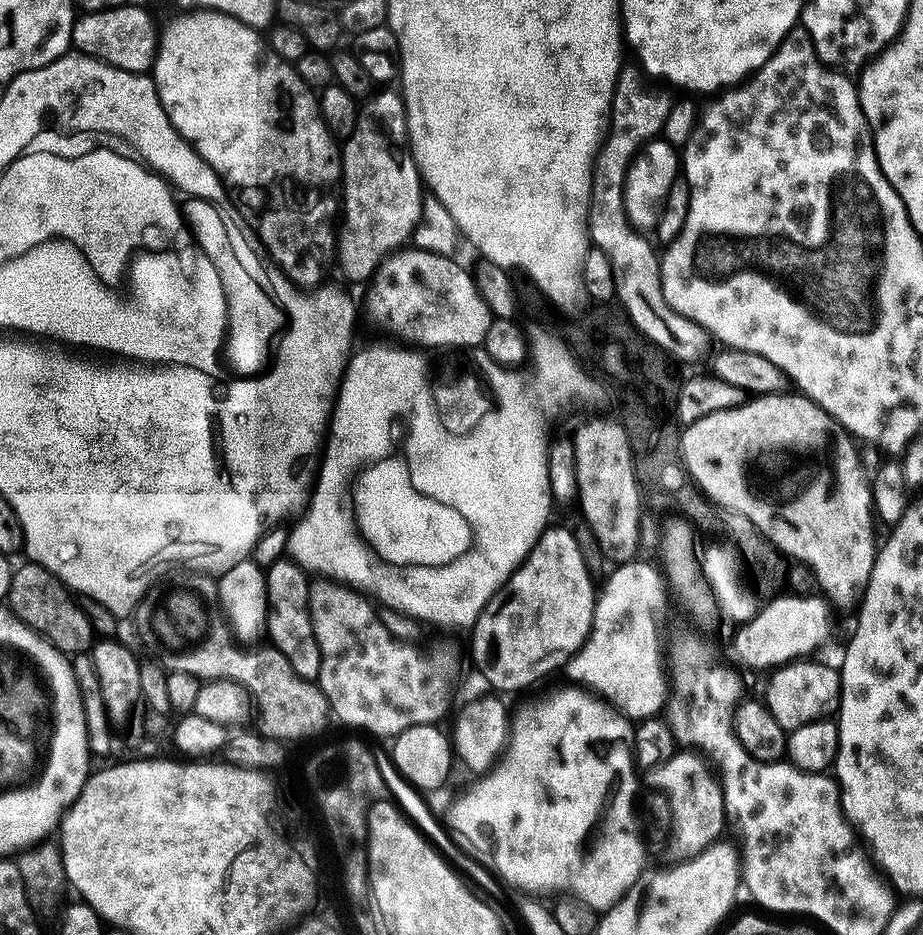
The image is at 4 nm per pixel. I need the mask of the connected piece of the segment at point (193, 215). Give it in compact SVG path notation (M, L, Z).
M185 199L182 215L196 247L204 251L210 262L214 262L214 270L218 270L218 278L222 282L222 290L228 303L226 360L232 363L232 368L236 371L233 373L251 378L269 363L274 337L281 331L286 320L281 305L272 301L271 294L260 285L261 281L250 275L238 254L234 254L234 246L230 246L230 234L226 234L226 226L222 222L222 212L210 201Z

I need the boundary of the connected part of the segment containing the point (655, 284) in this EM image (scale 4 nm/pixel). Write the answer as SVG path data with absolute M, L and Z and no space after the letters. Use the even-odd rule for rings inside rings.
M621 67L620 76L616 79L612 106L610 109L610 123L606 129L604 143L600 145L600 152L596 156L596 165L592 167L592 197L588 207L588 235L591 243L601 248L614 270L616 279L616 296L620 300L619 307L623 309L632 325L640 331L646 339L652 341L661 352L667 354L673 361L676 360L700 360L704 355L709 355L708 347L714 344L713 337L709 336L706 329L698 326L690 318L678 314L666 302L662 294L662 282L660 281L660 256L652 249L653 241L647 240L647 235L641 234L633 228L624 209L624 183L628 167L632 164L637 152L650 140L655 140L664 131L664 123L673 106L673 97L668 97L664 92L655 92L648 88L645 73L639 67Z

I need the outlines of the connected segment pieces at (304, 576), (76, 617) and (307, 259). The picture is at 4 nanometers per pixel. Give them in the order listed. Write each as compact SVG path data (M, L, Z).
M281 558L267 565L268 577L268 623L266 636L271 647L277 648L290 662L290 666L304 680L315 681L320 674L320 651L314 638L312 619L308 613L308 590L310 576L299 564Z
M24 562L21 568L19 565L13 571L6 604L24 625L35 630L39 636L43 636L58 651L65 654L84 654L94 643L94 633L83 607L79 603L74 604L72 599L73 593L42 565Z
M188 10L177 18L173 24L163 25L158 36L158 47L156 49L156 62L150 69L150 75L156 82L158 98L178 134L192 146L202 159L220 176L220 181L228 189L231 199L240 207L239 215L246 221L247 227L256 231L258 239L264 243L266 251L272 255L272 260L297 284L297 289L308 290L315 284L325 283L324 275L328 272L328 263L333 263L336 255L336 242L338 239L338 196L332 193L332 187L339 185L342 180L342 152L338 147L337 137L326 126L326 122L320 113L320 101L317 93L308 87L308 84L296 73L295 67L289 61L278 58L272 49L268 47L265 37L257 29L224 12L213 12L211 10Z

